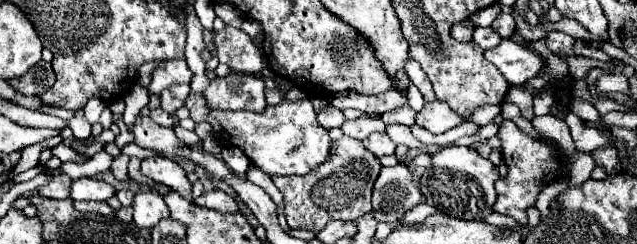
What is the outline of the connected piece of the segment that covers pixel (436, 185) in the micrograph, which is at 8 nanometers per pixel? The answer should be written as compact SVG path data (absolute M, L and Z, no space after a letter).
M445 146L439 152L431 154L431 166L423 172L419 180L419 188L423 190L425 202L435 206L437 212L463 218L463 220L485 220L491 214L491 206L495 204L495 180L499 178L497 168L491 160L479 156L475 150L467 146Z

